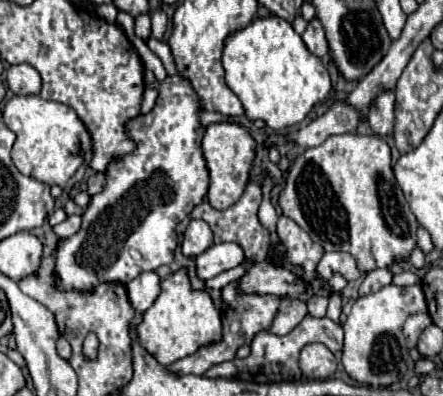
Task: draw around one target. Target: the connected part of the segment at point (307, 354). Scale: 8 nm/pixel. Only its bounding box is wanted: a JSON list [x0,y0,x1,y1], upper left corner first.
[299,343,337,379]

